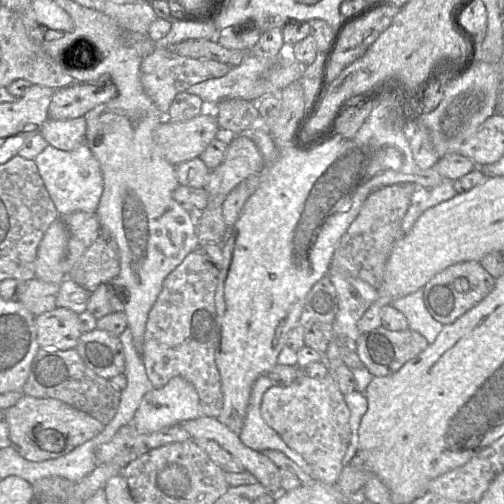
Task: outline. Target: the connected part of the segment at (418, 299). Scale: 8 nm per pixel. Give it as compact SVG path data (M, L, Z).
M424 288L394 300L391 305L405 315L409 328L424 336L429 344L436 340L444 327L427 310L424 303Z

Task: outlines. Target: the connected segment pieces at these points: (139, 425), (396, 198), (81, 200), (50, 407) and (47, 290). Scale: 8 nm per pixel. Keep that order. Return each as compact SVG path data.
M176 376L162 388L154 388L143 397L132 424L141 433L152 433L198 417L200 405L195 387Z
M415 183L395 184L371 193L338 242L330 266L361 279L378 290L383 282L391 251L396 242L405 234L402 223L410 206L415 185Z
M85 142L72 151L62 151L48 144L34 161L60 217L77 211L96 212L103 192L103 177L97 159Z
M24 395L12 407L5 410L5 419L9 427L9 439L12 447L25 459L41 462L58 458L71 452L103 431L105 425L89 414L80 411L61 400L54 398L34 398Z
M31 279L25 282L25 290L17 300L33 315L38 316L57 307L56 297L59 286L60 284Z

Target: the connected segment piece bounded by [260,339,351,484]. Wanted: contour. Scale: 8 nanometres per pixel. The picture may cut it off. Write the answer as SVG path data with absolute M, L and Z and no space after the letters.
M336 339L330 340L325 354L328 373L324 378L311 378L301 369L300 376L290 386L272 386L264 393L260 413L266 424L309 463L315 480L336 484L351 439L351 413L335 376L337 368L344 364Z

